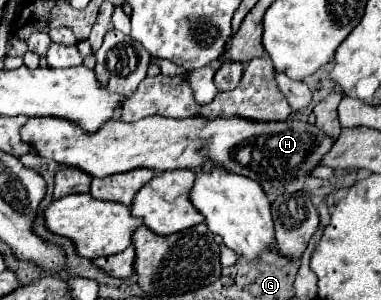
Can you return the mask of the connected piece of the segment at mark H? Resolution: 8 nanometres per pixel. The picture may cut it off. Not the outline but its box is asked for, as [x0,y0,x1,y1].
[22,117,334,189]

